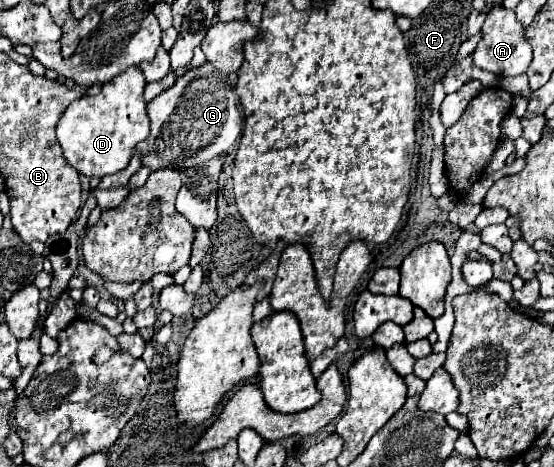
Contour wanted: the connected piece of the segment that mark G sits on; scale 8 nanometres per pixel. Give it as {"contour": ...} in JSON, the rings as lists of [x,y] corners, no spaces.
{"contour":[[[211,63],[191,67],[177,77],[173,87],[147,103],[151,131],[149,139],[139,143],[135,151],[143,155],[143,165],[153,171],[163,167],[183,171],[189,167],[199,167],[213,157],[225,157],[243,129],[243,117],[237,103],[237,93],[229,75],[215,71]]]}

